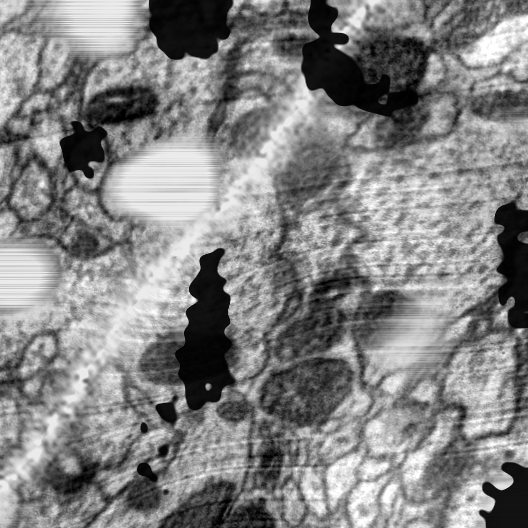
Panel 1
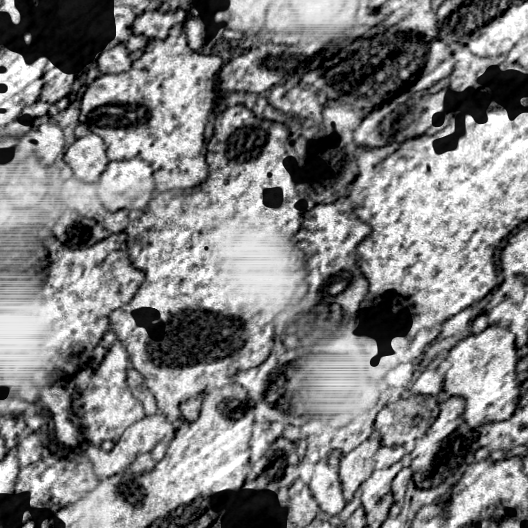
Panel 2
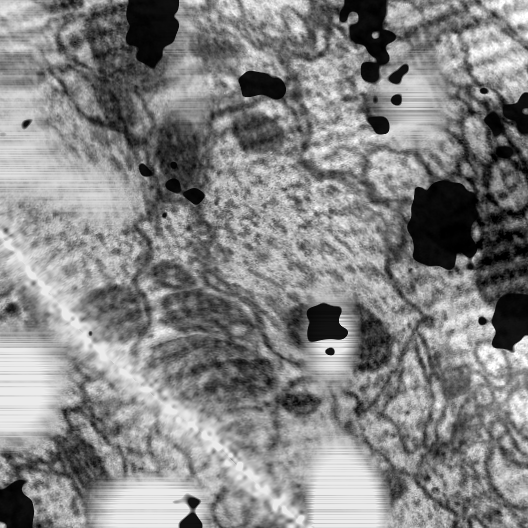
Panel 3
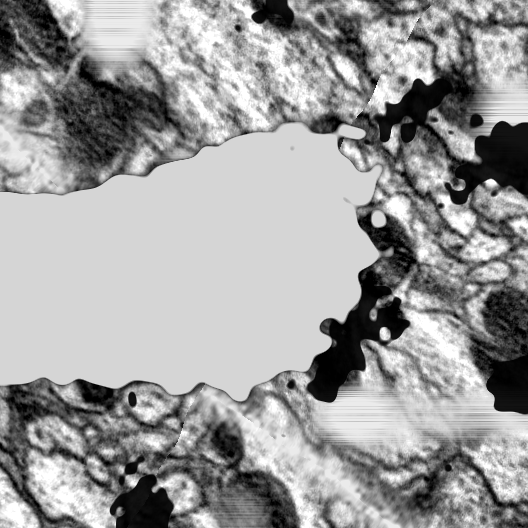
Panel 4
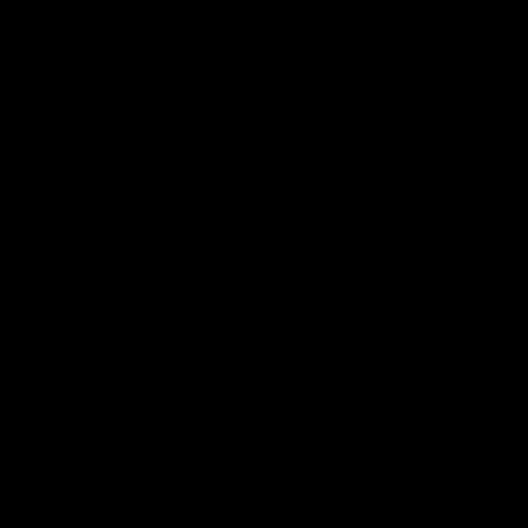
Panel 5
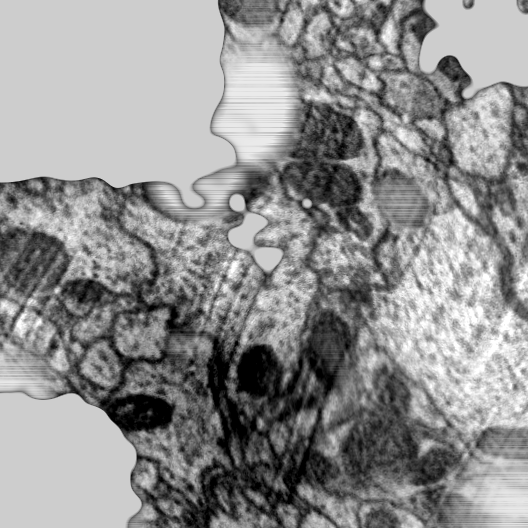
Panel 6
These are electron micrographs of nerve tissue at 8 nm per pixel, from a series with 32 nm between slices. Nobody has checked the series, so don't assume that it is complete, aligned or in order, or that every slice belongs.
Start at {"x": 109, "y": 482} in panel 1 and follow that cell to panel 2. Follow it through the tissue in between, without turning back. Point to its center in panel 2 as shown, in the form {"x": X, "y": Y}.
{"x": 140, "y": 438}

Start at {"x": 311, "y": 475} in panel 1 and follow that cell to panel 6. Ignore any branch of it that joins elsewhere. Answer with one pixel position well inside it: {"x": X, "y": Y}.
{"x": 314, "y": 42}

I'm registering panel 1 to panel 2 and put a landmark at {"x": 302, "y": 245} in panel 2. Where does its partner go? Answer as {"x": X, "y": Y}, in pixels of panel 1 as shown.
{"x": 289, "y": 256}

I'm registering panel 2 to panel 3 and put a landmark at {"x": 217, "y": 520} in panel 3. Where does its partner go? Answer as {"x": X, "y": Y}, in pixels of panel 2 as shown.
{"x": 314, "y": 518}

